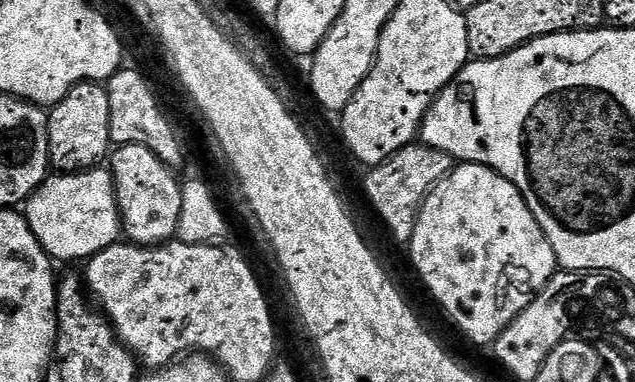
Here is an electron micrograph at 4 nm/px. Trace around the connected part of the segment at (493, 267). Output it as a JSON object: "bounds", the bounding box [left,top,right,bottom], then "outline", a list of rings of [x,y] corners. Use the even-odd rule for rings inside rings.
{"bounds":[408,163,560,347],"outline":[[[469,163],[455,164],[451,173],[424,199],[422,210],[416,219],[416,227],[412,231],[412,239],[408,243],[408,249],[410,249],[410,261],[414,264],[419,279],[426,284],[427,291],[438,300],[439,307],[458,324],[459,331],[468,340],[475,341],[478,345],[486,345],[486,347],[493,346],[495,339],[508,327],[508,323],[512,323],[512,319],[516,319],[516,315],[520,315],[520,311],[524,311],[524,307],[528,307],[528,303],[532,303],[532,299],[560,269],[556,251],[552,251],[552,243],[548,243],[540,223],[536,223],[536,215],[532,215],[532,211],[528,211],[528,203],[524,203],[524,195],[520,195],[520,191],[516,191],[516,187],[512,183],[508,183],[508,179],[504,179],[504,175],[483,165]]]}

